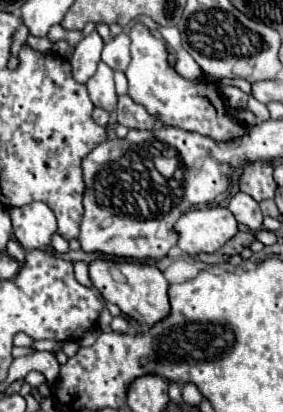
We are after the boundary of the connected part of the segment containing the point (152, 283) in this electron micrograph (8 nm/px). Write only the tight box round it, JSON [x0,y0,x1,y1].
[88,258,170,326]

